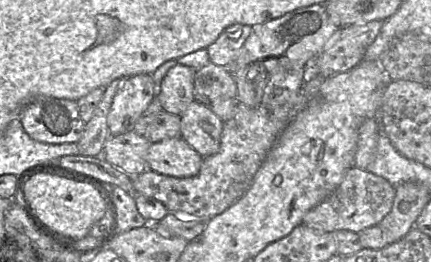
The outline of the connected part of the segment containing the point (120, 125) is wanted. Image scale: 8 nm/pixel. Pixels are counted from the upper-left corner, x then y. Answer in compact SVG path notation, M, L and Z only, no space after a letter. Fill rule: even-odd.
M138 74L119 80L123 81L112 101L107 118L109 136L132 131L136 121L157 95L152 74Z

